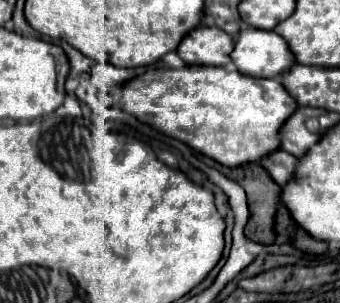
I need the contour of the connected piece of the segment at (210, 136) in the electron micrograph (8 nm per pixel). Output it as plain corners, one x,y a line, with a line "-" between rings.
182,67
182,69
154,69
124,83
120,91
112,95
114,105
134,115
138,121
148,123
156,131
174,137
206,157
216,159
226,167
238,167
244,163
260,163
264,155
272,155
282,147
280,129
296,111
298,103
292,99
278,79
256,79
242,75
236,69
224,67

